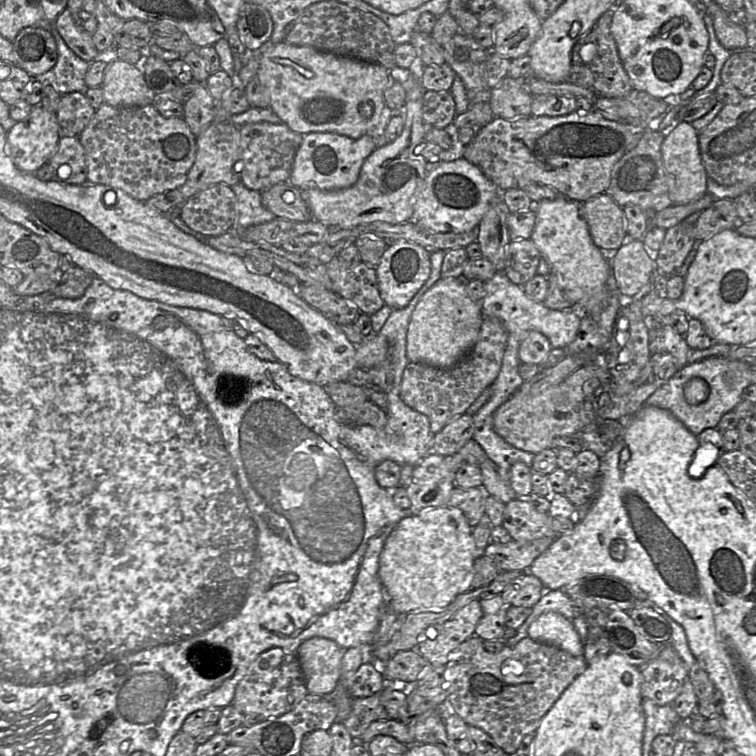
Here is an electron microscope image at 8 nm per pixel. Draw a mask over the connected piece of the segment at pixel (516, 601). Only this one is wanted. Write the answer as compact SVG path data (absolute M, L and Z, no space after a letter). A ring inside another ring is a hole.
M526 573L512 580L500 595L510 606L532 608L545 591L546 588L539 578Z

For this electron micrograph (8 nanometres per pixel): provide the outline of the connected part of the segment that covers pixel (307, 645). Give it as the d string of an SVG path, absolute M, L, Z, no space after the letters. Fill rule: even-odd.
M324 637L304 640L295 651L305 677L309 694L328 696L341 675L341 662L346 649Z

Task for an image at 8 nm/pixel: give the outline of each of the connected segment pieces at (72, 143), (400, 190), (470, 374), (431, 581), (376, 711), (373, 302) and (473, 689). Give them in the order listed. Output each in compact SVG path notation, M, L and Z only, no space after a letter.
M62 135L48 163L52 168L54 181L60 182L61 177L58 172L64 163L71 167L71 174L66 179L68 183L81 185L87 181L86 154L77 135Z
M411 76L402 84L406 92L404 128L401 135L383 147L376 148L364 161L358 180L348 188L324 191L311 188L302 191L311 216L331 229L349 229L372 222L401 224L413 218L413 200L427 170L419 148L424 141L425 124L422 103L425 89Z
M483 317L478 338L471 350L453 367L439 368L408 362L400 385L402 401L427 416L430 430L438 433L447 423L464 414L484 389L497 378L506 348L508 332L496 317Z
M439 506L401 519L387 537L378 575L387 603L398 614L438 611L468 587L474 569L473 527L455 507Z
M377 692L369 697L354 699L351 712L342 723L353 738L359 738L372 722L390 719L386 709L380 702L380 694L380 692Z
M339 256L326 263L332 292L352 301L360 313L372 315L385 304L380 296L376 270L364 262L349 264Z
M474 634L448 655L444 673L447 699L455 713L468 725L484 730L507 755L513 755L523 738L537 730L543 716L587 666L584 656L573 656L554 645L537 642L529 637L514 646L505 646L498 653L491 653L486 650L484 641Z

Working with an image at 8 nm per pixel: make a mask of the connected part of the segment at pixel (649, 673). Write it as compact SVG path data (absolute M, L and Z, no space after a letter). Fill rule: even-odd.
M669 643L659 656L639 666L642 674L641 694L658 705L673 704L684 683L689 680L689 668Z

